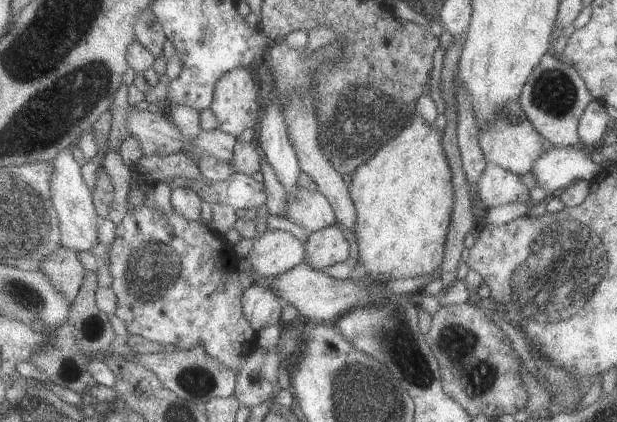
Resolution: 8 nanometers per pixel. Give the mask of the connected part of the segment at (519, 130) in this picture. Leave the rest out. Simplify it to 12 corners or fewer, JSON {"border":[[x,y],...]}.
{"border":[[517,99],[481,121],[486,162],[517,176],[543,152]]}

